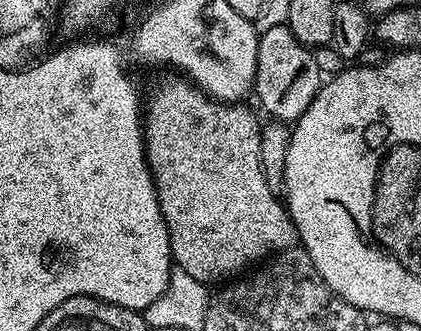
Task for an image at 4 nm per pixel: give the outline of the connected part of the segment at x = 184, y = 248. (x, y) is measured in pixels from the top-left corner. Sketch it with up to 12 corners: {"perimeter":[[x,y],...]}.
{"perimeter":[[189,79],[145,100],[177,270],[207,285],[295,246],[260,120]]}

